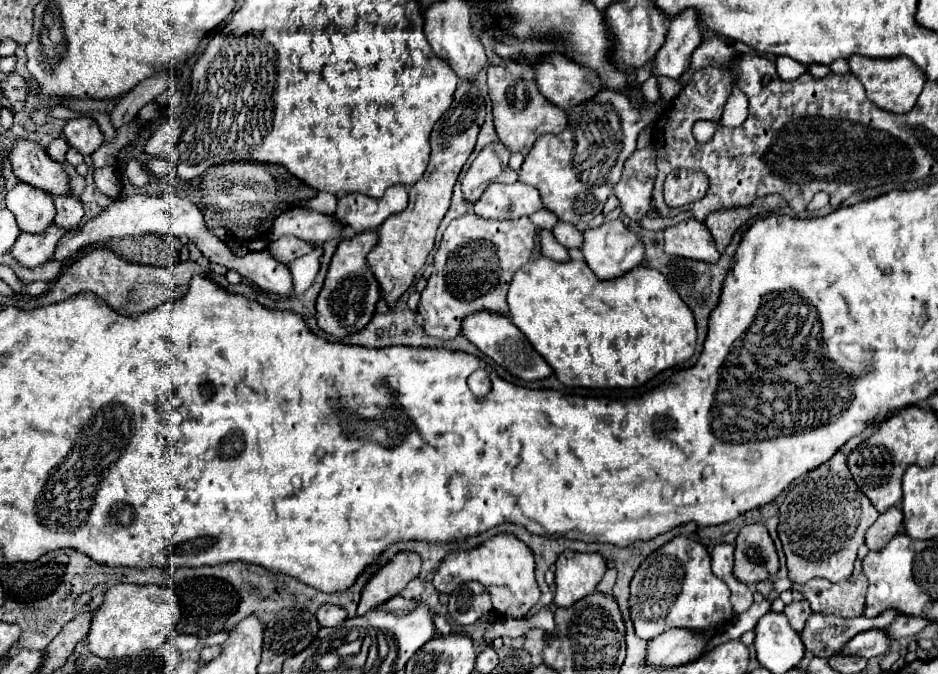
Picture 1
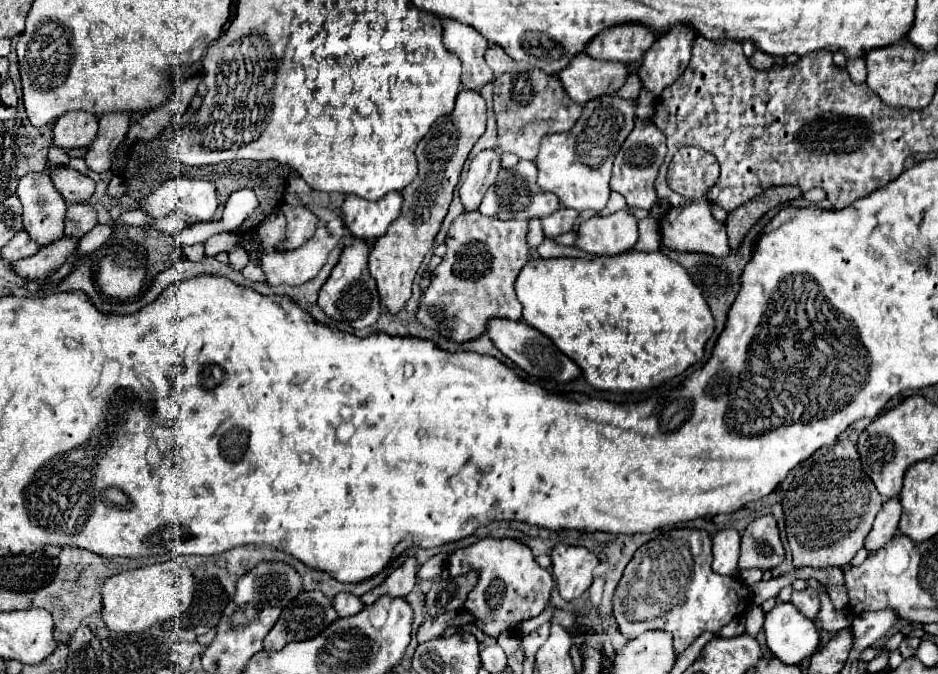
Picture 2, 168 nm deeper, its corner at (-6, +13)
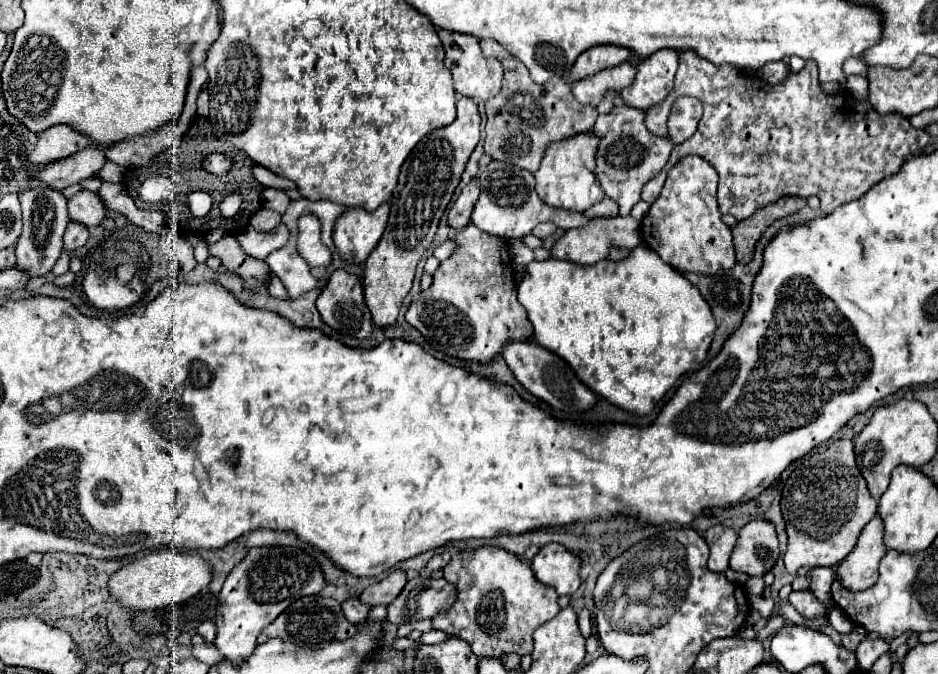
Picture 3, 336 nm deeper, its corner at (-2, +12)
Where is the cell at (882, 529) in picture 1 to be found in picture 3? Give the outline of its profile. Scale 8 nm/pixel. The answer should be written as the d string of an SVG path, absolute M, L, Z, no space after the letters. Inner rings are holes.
M876 514L862 530L854 552L850 552L850 556L838 566L838 580L850 590L872 588L878 580L878 566L886 552L884 522L880 514Z

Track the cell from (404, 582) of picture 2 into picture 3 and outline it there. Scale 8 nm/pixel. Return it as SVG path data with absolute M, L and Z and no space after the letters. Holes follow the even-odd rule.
M394 570L392 574L388 574L378 584L368 586L360 594L360 600L362 600L362 604L368 604L368 606L380 606L380 604L388 606L394 598L398 598L398 594L406 586L406 582L408 582L406 572L404 570Z

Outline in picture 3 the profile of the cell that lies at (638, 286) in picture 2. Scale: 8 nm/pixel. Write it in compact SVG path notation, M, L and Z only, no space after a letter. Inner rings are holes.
M644 244L636 246L628 258L624 260L618 260L618 262L610 262L610 260L602 260L594 266L580 266L580 264L574 264L574 262L568 262L568 260L556 260L556 258L550 258L550 260L544 260L544 262L538 262L538 260L532 260L524 272L524 278L518 286L518 302L526 308L528 312L528 320L532 322L534 326L534 340L548 348L550 352L556 352L560 358L564 358L572 370L576 372L576 376L592 390L596 392L598 396L606 398L608 402L612 402L614 406L618 408L624 408L628 412L636 412L636 414L648 414L652 412L654 404L660 402L660 398L674 386L674 382L688 370L694 368L694 364L700 364L704 358L706 358L706 352L708 352L708 346L714 338L714 332L716 332L716 322L712 318L712 312L710 312L710 306L706 304L706 300L702 300L698 288L694 288L694 284L690 284L680 270L676 268L670 268L670 264L666 264L652 248L646 248Z

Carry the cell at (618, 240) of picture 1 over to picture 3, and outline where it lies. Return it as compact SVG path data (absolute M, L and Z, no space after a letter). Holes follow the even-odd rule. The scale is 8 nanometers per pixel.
M596 216L582 228L568 230L552 248L552 256L558 260L570 260L582 266L604 260L610 248L636 248L640 244L640 224L632 216Z

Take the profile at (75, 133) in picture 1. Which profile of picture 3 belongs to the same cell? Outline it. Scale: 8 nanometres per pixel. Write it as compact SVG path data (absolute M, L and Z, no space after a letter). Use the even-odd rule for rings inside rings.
M66 124L52 126L38 134L38 144L34 152L28 156L28 160L32 164L50 164L54 160L72 156L90 144L90 140L86 138L88 138L86 134L76 132Z

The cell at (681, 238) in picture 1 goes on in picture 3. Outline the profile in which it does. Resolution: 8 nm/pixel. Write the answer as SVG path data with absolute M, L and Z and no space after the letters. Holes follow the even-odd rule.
M684 156L668 172L666 184L642 220L642 240L676 270L714 274L736 264L730 228L720 220L716 204L718 172L700 156Z

